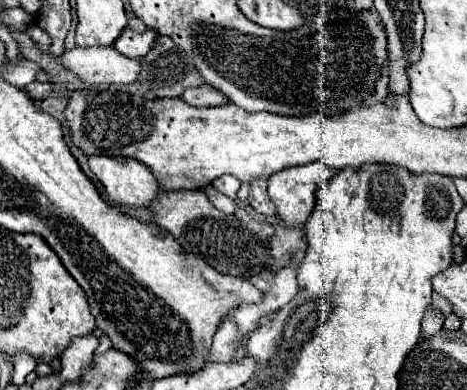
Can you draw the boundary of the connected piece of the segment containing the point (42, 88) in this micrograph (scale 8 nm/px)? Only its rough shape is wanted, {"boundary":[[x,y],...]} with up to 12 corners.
{"boundary":[[38,83],[26,87],[28,96],[41,99],[54,93],[52,83]]}

